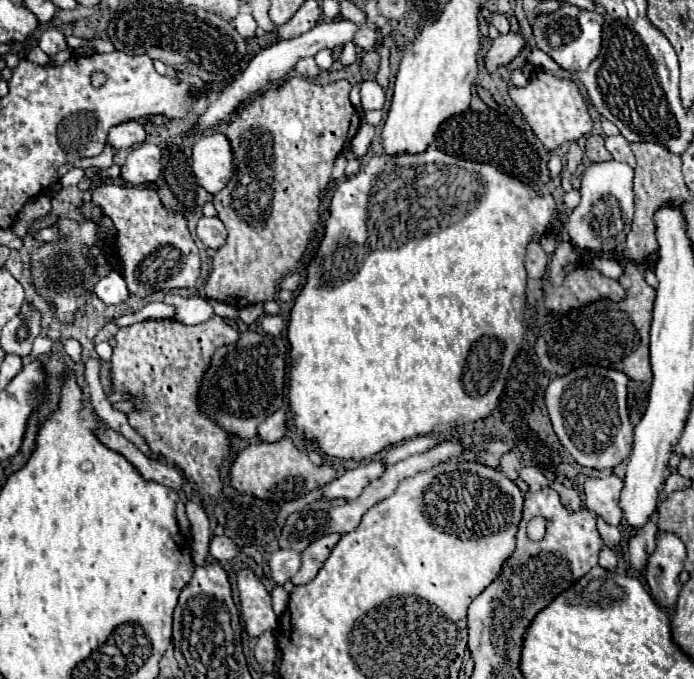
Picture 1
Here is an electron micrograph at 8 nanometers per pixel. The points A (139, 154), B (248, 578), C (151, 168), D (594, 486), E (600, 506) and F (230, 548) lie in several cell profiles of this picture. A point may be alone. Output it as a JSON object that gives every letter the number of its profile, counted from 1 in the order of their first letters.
{"A":1,"B":2,"C":1,"D":3,"E":3,"F":4}

